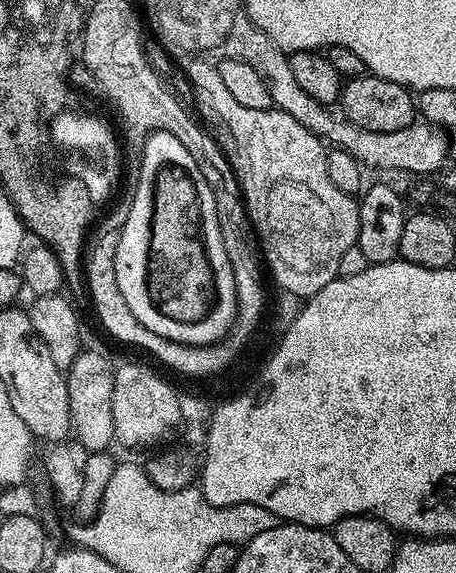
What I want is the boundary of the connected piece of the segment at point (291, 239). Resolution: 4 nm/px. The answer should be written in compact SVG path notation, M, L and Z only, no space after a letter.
M194 60L189 63L191 65L186 70L186 78L190 81L190 90L194 93L194 98L198 101L198 110L206 118L211 118L214 122L219 122L224 129L230 133L232 141L238 145L238 150L242 153L242 162L246 165L246 178L241 179L240 185L244 191L244 201L246 203L246 215L250 218L250 224L253 233L256 235L257 245L260 247L261 257L264 259L265 269L274 277L275 287L278 290L287 290L292 292L297 298L308 299L316 292L320 292L320 288L324 288L333 278L338 277L338 269L340 268L340 260L344 257L344 252L348 252L348 248L352 248L358 241L358 229L360 228L360 212L358 211L358 202L355 195L340 192L340 188L336 188L336 184L332 184L332 180L328 180L328 164L326 163L327 147L322 139L316 137L312 132L308 132L308 128L304 128L304 124L300 124L300 120L292 120L292 116L288 116L288 112L277 108L269 110L261 110L260 108L244 108L244 104L239 104L237 100L232 100L228 88L224 84L224 80L220 80L220 72L217 65L210 60Z

